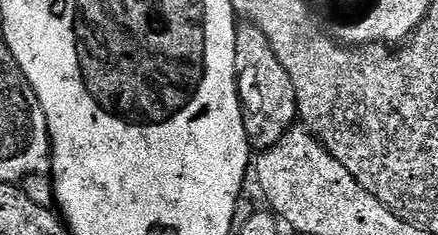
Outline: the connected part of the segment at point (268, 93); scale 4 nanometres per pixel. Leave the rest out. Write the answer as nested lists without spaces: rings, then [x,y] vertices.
[[[251,24],[239,25],[236,32],[234,67],[238,73],[238,99],[242,101],[244,132],[251,147],[258,152],[272,148],[276,140],[280,140],[292,129],[298,118],[296,88],[292,88],[292,80],[288,72],[284,72],[284,64],[276,60],[268,37],[264,36],[260,28]]]

